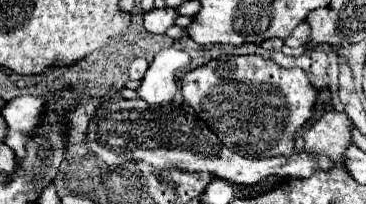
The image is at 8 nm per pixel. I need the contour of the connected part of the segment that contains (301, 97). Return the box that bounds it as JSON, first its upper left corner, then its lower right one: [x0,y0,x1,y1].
[181,55,315,157]

